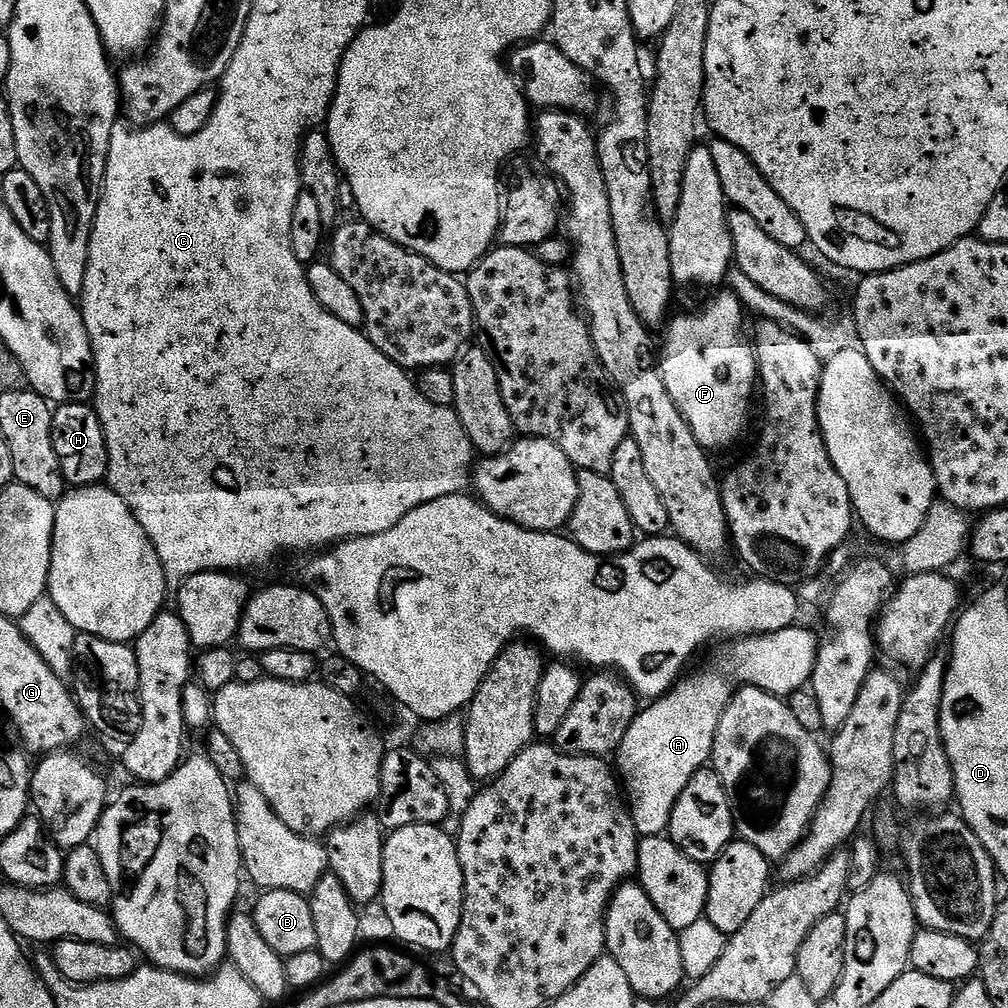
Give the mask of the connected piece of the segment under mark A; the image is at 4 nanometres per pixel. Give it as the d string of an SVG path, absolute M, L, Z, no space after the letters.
M793 626L786 630L768 632L765 636L746 636L737 639L709 668L701 672L689 671L676 685L659 700L651 701L648 709L637 711L634 722L622 738L622 746L614 754L614 764L618 769L618 779L626 793L626 803L632 813L632 821L637 836L662 836L668 831L674 806L686 790L690 778L711 761L712 747L716 737L716 723L722 718L726 706L732 701L732 695L738 686L761 688L771 696L787 698L801 691L811 681L812 671L816 665L818 636L808 628Z

